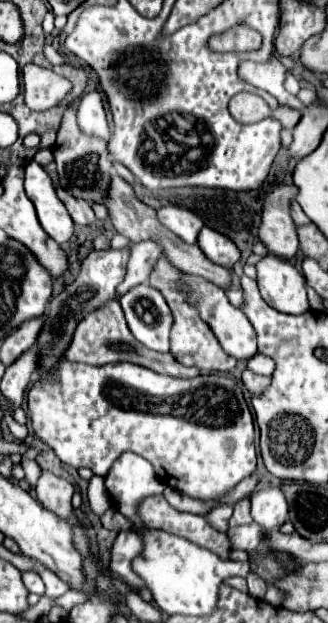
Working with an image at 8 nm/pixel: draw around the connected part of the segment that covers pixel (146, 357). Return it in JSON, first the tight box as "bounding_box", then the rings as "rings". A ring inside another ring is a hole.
{"bounding_box":[64,299,200,379],"rings":[[[118,299],[108,301],[104,307],[88,313],[76,327],[74,335],[72,335],[72,345],[68,347],[68,353],[64,353],[66,361],[82,361],[88,365],[106,365],[106,363],[120,363],[120,361],[128,361],[128,363],[136,363],[142,367],[148,367],[160,375],[168,375],[168,377],[178,377],[178,379],[192,379],[198,377],[200,371],[196,367],[184,367],[180,365],[172,353],[158,353],[152,349],[146,349],[144,345],[140,345],[136,341],[136,337],[132,337],[126,321],[124,321],[124,313],[122,307],[118,303]]]}

